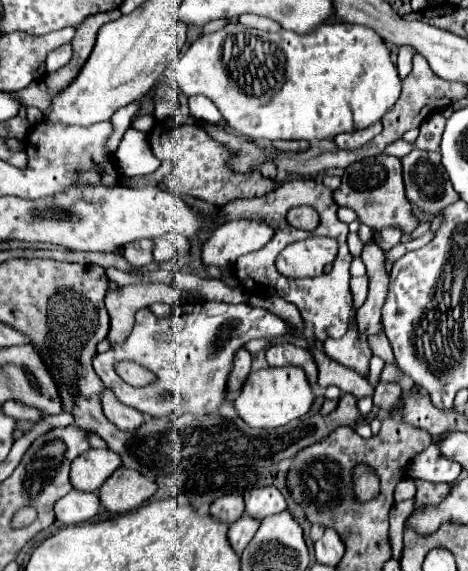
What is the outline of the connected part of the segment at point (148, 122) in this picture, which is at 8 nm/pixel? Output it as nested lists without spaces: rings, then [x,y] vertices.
[[[144,115],[144,116],[137,116],[133,120],[131,127],[142,132],[147,131],[150,132],[154,124],[155,124],[154,117],[150,115]]]

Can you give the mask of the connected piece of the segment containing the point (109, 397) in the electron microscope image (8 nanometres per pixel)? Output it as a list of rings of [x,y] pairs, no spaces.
[[[104,389],[102,393],[102,409],[104,409],[104,415],[120,429],[124,431],[136,431],[138,427],[144,425],[144,417],[140,411],[132,409],[132,407],[126,407],[122,403],[116,401],[116,397],[112,395],[112,391]]]

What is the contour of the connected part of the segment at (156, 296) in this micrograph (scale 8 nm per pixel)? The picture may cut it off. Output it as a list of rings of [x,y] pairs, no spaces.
[[[142,283],[108,291],[106,309],[110,315],[110,333],[106,339],[110,341],[110,345],[124,343],[124,339],[132,331],[134,313],[158,301],[174,307],[178,301],[178,291],[168,283]]]

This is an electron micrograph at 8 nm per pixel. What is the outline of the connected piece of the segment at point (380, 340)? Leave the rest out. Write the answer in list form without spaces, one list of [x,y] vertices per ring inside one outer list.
[[[384,329],[378,335],[370,335],[368,337],[368,345],[372,349],[372,355],[382,357],[386,363],[394,363],[394,353],[392,353],[392,345],[388,343],[388,337],[384,335]]]

